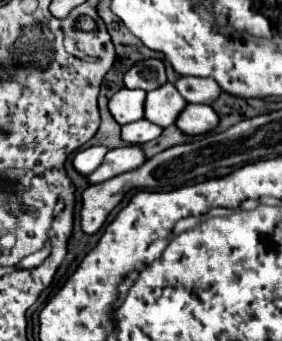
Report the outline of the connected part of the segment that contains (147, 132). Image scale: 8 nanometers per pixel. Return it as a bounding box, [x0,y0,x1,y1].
[121,120,163,144]

